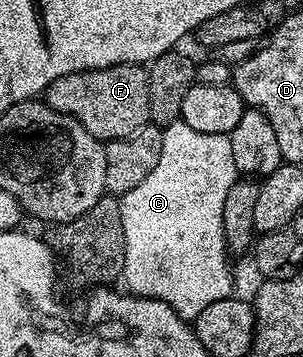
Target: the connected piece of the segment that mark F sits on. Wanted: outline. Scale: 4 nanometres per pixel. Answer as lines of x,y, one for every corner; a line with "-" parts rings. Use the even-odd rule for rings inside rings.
121,63
95,71
77,71
62,75
44,92
44,101
52,109
78,119
92,137
103,141
123,139
150,122
150,98
147,68
133,63

